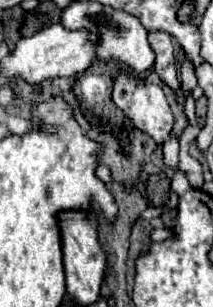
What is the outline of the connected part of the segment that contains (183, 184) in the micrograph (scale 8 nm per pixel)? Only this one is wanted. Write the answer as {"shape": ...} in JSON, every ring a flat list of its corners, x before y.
{"shape":[[175,172,173,182,171,182,171,190,173,190,173,192,177,192,179,196,181,196,183,192,191,190,191,186,189,186,189,182,187,182,187,176,185,176,183,172]]}

